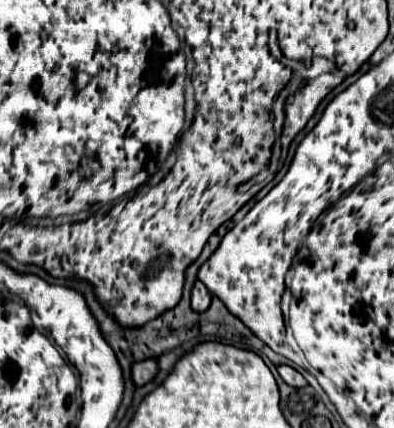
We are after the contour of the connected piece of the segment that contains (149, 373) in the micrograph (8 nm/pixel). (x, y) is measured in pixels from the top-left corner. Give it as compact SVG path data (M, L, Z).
M147 359L147 361L141 361L141 363L133 365L133 379L135 379L137 387L141 387L141 385L149 383L151 379L155 379L157 373L159 373L157 359Z

